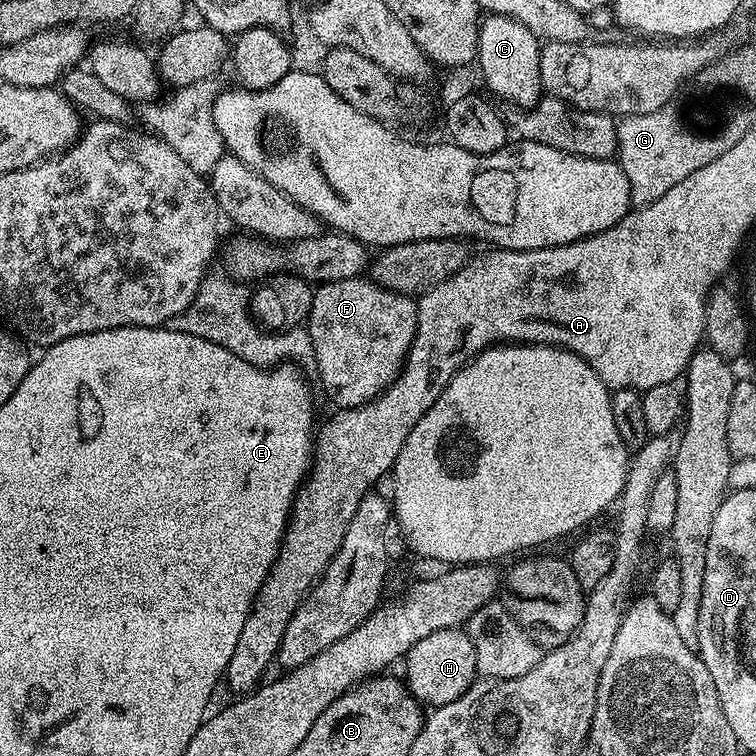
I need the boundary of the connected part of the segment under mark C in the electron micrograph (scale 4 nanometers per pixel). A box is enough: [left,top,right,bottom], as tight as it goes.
[475,15,542,109]

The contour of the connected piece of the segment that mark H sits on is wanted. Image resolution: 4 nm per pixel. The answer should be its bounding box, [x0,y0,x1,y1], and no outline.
[402,627,478,708]

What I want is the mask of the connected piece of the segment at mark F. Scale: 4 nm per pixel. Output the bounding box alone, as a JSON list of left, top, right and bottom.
[306,278,417,408]

